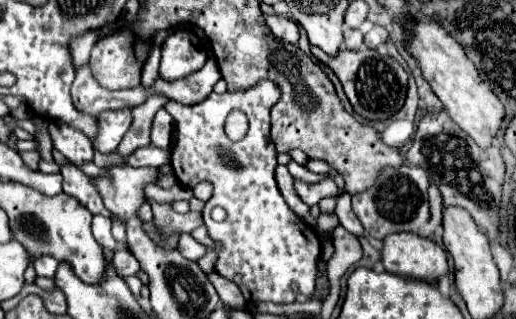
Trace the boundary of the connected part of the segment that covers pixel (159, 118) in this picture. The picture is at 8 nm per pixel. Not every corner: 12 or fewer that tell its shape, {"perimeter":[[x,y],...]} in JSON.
{"perimeter":[[164,108],[154,116],[152,144],[172,146],[172,116]]}

